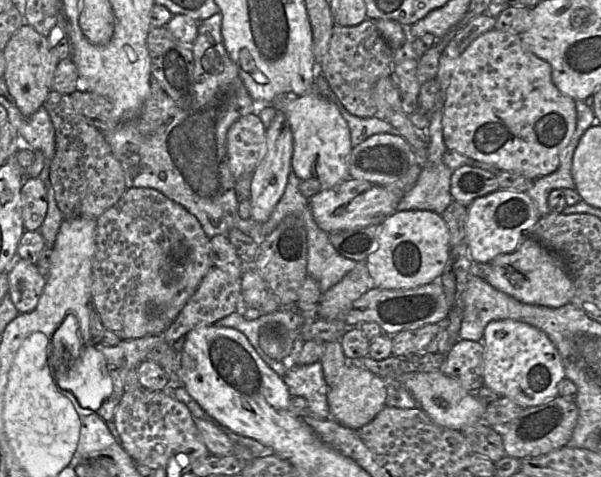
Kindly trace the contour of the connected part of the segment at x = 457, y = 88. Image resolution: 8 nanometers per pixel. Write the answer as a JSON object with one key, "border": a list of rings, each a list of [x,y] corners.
{"border":[[[493,28],[477,37],[457,59],[442,111],[443,140],[447,151],[536,180],[558,168],[576,124],[575,100],[558,90],[552,81],[549,63],[527,51],[520,35]]]}

